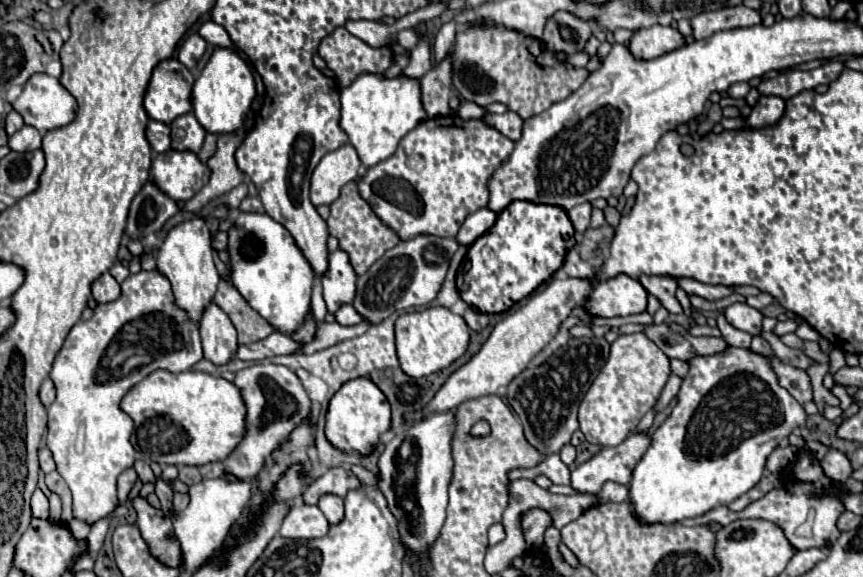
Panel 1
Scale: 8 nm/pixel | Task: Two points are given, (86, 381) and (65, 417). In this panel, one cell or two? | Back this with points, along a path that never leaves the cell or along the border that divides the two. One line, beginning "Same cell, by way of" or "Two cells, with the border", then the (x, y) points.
Same cell, by way of (71, 398)

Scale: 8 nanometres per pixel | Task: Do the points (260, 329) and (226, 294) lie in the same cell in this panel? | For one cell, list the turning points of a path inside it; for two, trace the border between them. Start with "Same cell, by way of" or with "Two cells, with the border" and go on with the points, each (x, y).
Same cell, by way of (246, 310)

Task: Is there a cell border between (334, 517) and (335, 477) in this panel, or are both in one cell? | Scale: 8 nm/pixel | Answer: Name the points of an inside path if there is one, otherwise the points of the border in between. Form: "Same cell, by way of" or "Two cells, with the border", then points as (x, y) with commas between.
Two cells, with the border (317, 505), (319, 503), (319, 500), (321, 499), (321, 496), (324, 496), (325, 494), (335, 494), (335, 496), (340, 496), (344, 499)

